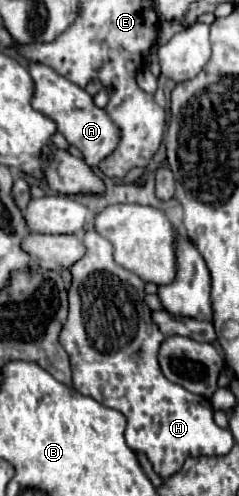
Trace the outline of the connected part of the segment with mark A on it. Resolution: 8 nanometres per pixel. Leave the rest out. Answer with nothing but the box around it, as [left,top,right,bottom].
[29,63,121,167]

